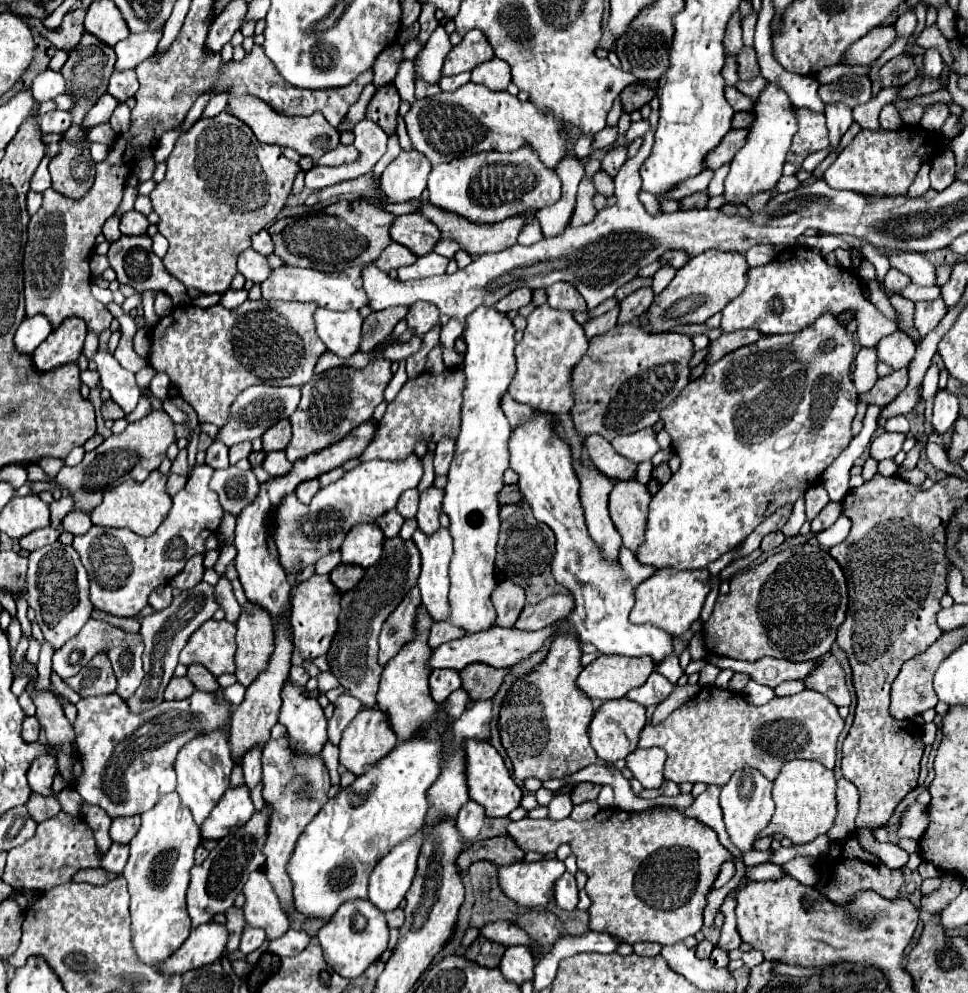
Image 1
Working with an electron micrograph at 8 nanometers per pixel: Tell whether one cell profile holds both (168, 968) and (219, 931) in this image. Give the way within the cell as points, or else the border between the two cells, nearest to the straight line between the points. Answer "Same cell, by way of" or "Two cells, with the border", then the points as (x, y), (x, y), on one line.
Same cell, by way of (193, 950)

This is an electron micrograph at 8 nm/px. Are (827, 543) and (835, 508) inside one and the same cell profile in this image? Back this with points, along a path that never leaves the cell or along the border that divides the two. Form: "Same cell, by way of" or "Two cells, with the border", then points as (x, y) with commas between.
Two cells, with the border (816, 534), (825, 531), (826, 529), (828, 529), (828, 527), (831, 527), (836, 522), (836, 519), (838, 519), (838, 517), (842, 514)

